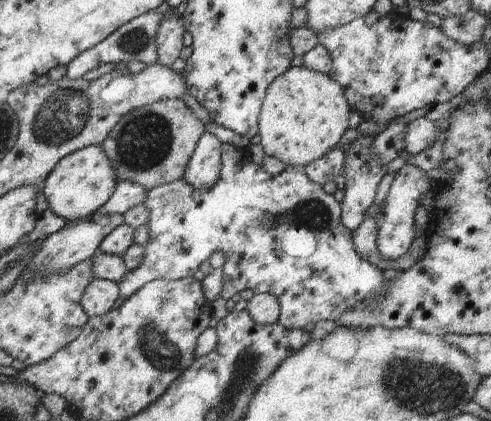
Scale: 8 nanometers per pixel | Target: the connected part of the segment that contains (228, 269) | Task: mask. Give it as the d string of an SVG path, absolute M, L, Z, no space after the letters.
M222 144L220 176L210 190L196 190L182 178L148 191L144 206L150 213L149 241L143 246L142 264L118 283L120 296L127 299L154 279L175 281L193 277L198 266L215 250L220 250L226 256L220 293L224 300L246 289L274 295L281 308L277 323L287 329L303 329L312 322L335 321L354 304L383 293L381 288L386 280L378 267L356 252L353 232L341 221L341 203L322 188L306 176L302 165L286 165L282 172L271 175L262 165L252 162L249 150Z

